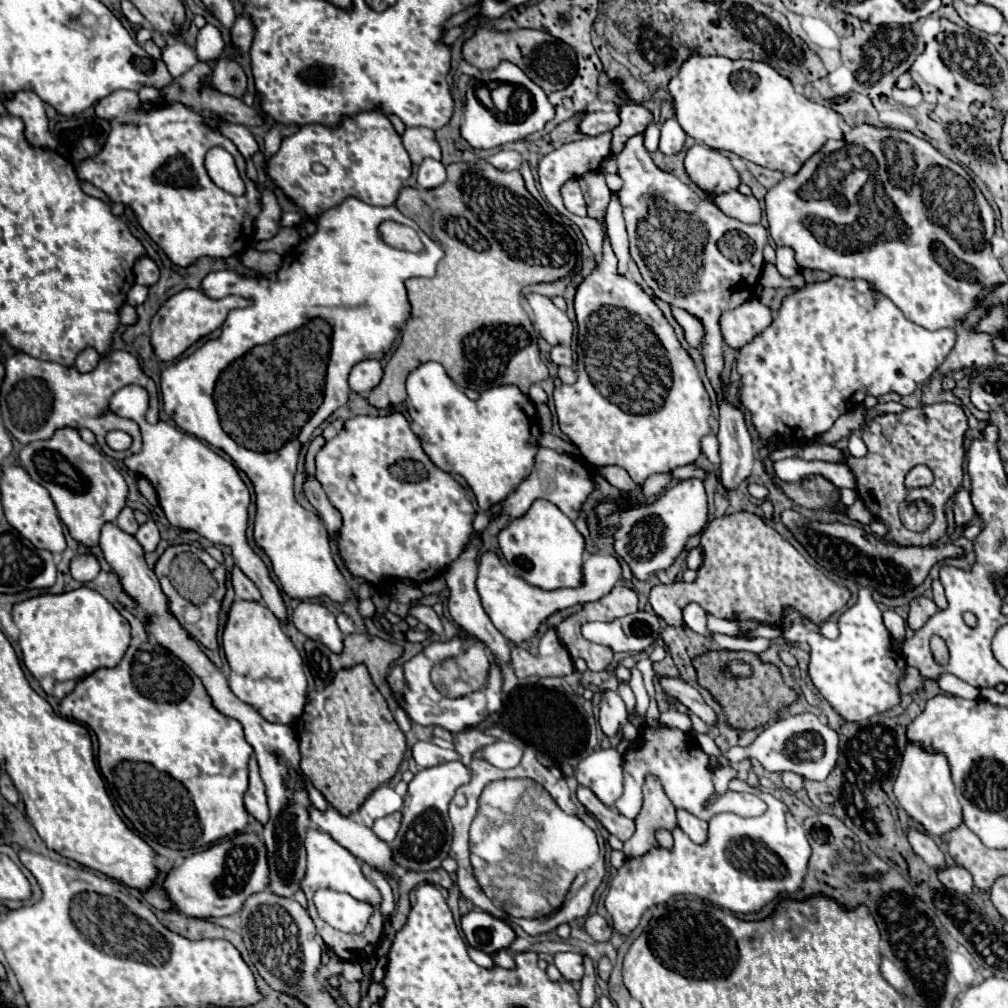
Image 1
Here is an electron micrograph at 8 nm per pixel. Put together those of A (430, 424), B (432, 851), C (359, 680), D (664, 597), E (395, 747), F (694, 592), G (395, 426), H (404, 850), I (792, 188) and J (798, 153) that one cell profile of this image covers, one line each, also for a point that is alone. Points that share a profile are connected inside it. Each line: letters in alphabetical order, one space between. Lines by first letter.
A
B H
C E
D F
G
I
J

